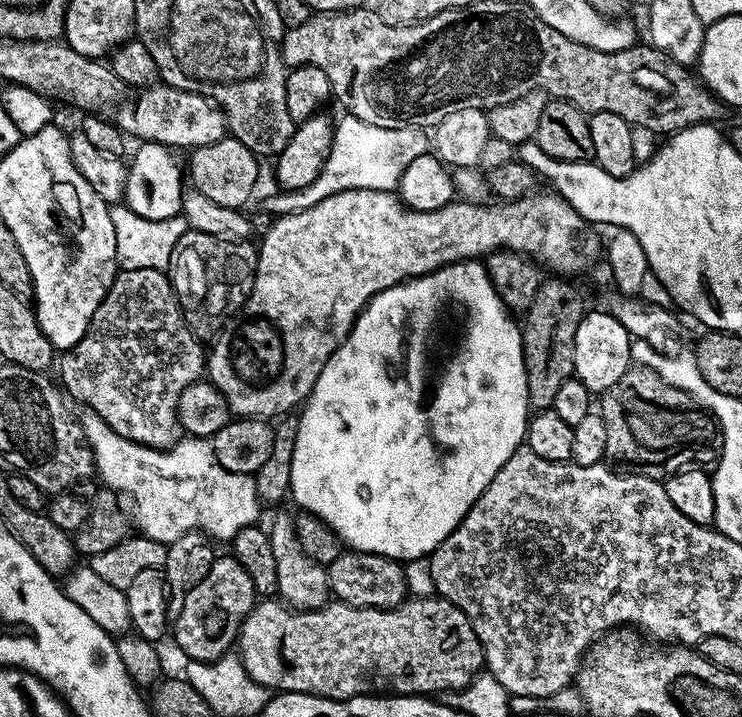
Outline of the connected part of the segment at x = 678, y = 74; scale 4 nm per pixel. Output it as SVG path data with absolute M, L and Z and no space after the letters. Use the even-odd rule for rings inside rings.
M552 34L552 44L546 52L546 92L549 97L565 100L581 108L586 114L594 112L609 112L626 118L626 122L633 126L646 126L646 130L654 130L658 134L680 132L695 124L710 124L719 121L719 116L726 112L725 105L704 87L695 75L692 76L687 67L674 58L670 58L662 50L653 48L651 43L640 42L626 50L617 52L603 52L594 50L590 46L574 46L574 41L566 42L560 34Z

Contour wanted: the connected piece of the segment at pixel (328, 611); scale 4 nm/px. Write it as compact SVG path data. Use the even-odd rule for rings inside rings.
M435 594L421 595L419 598L405 599L403 604L396 608L355 608L353 604L344 604L338 599L324 604L321 608L305 608L293 610L279 598L264 598L252 605L248 616L240 624L238 637L238 655L244 664L246 674L260 683L266 689L281 692L305 692L311 696L325 696L331 700L349 700L351 696L367 696L369 694L384 694L391 690L396 694L439 694L448 689L461 689L467 687L473 679L479 676L484 668L484 655L474 634L474 626L448 600L442 600Z

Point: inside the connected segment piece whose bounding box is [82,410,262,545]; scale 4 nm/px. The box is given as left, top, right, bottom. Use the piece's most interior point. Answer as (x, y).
(171, 491)

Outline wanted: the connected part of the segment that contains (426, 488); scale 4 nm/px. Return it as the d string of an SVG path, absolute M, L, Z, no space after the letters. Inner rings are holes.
M479 259L458 260L444 268L435 268L425 276L404 280L401 284L382 290L364 305L350 334L340 343L338 350L318 374L316 385L308 395L299 413L298 438L290 466L291 499L296 499L301 509L312 512L326 526L332 528L341 545L354 552L369 552L401 562L420 562L431 557L435 548L466 518L470 506L490 486L494 474L525 443L530 419L524 347L520 337L522 328L514 321L513 313L500 301Z

